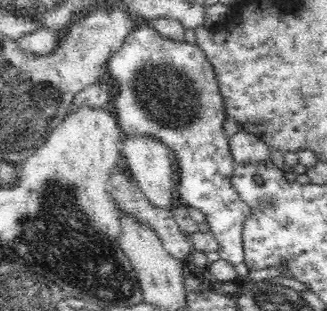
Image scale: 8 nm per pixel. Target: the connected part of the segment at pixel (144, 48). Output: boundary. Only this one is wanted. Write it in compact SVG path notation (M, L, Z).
M148 21L140 22L126 36L122 47L107 61L105 73L113 81L115 94L110 101L110 109L118 118L118 126L124 136L152 136L168 147L172 152L173 161L178 164L178 195L186 207L199 209L204 215L210 231L218 240L220 259L232 263L235 268L243 269L245 250L243 246L243 227L250 208L242 202L234 186L232 175L235 162L229 147L229 138L223 131L227 119L225 103L218 87L216 72L206 58L204 50L198 44L174 41L158 33Z

